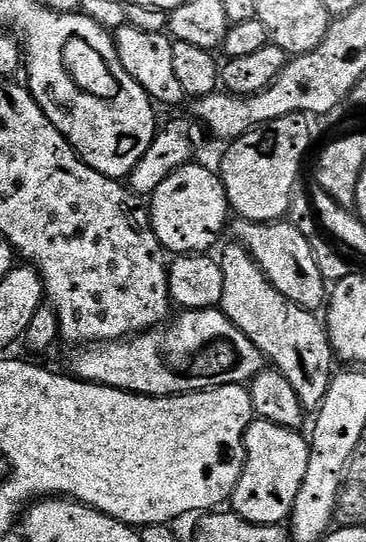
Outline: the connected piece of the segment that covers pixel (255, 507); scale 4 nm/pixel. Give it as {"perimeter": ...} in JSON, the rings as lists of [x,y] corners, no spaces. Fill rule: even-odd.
{"perimeter":[[[254,420],[250,422],[245,433],[245,467],[239,484],[233,490],[232,509],[243,520],[253,522],[256,526],[263,524],[281,524],[292,515],[293,505],[299,496],[299,488],[305,483],[307,464],[309,463],[310,443],[306,435],[296,430],[288,430],[279,424]]]}

